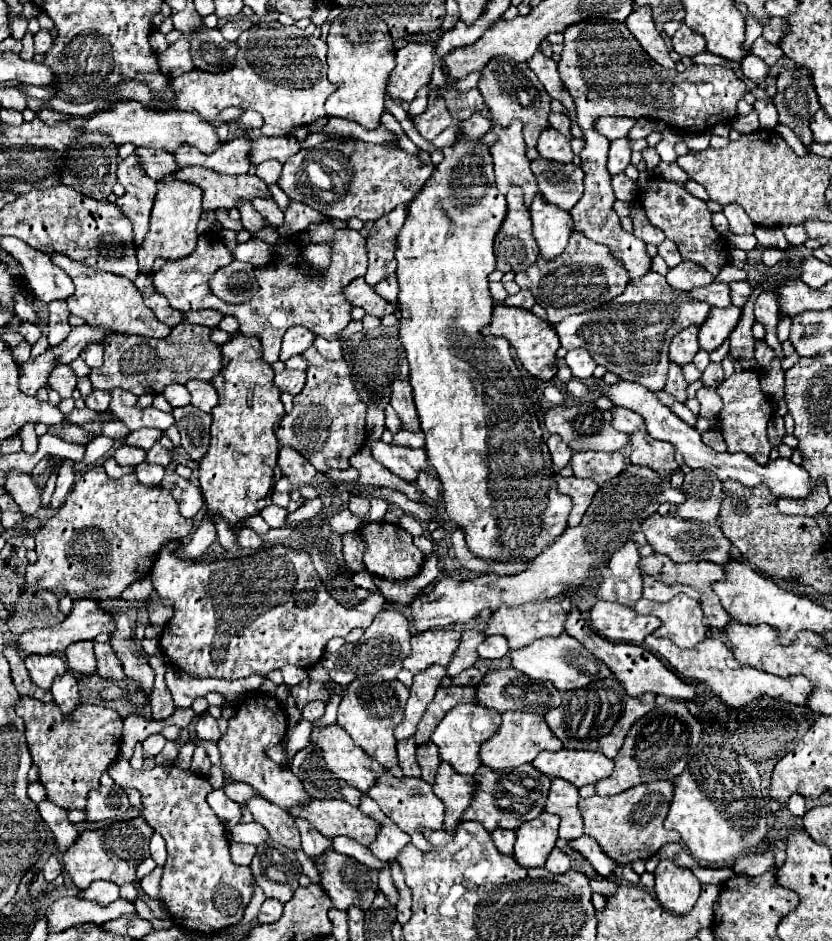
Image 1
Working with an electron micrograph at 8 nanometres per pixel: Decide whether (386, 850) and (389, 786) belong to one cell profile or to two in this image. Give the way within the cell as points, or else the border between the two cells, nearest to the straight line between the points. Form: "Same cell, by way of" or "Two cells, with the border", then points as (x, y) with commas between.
Two cells, with the border (367, 794), (404, 833), (409, 835), (411, 842)

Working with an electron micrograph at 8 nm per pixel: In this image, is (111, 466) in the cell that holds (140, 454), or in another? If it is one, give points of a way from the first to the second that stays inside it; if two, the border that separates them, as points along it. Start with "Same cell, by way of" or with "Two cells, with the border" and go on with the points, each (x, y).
Two cells, with the border (113, 457), (118, 462), (118, 465), (135, 466)

